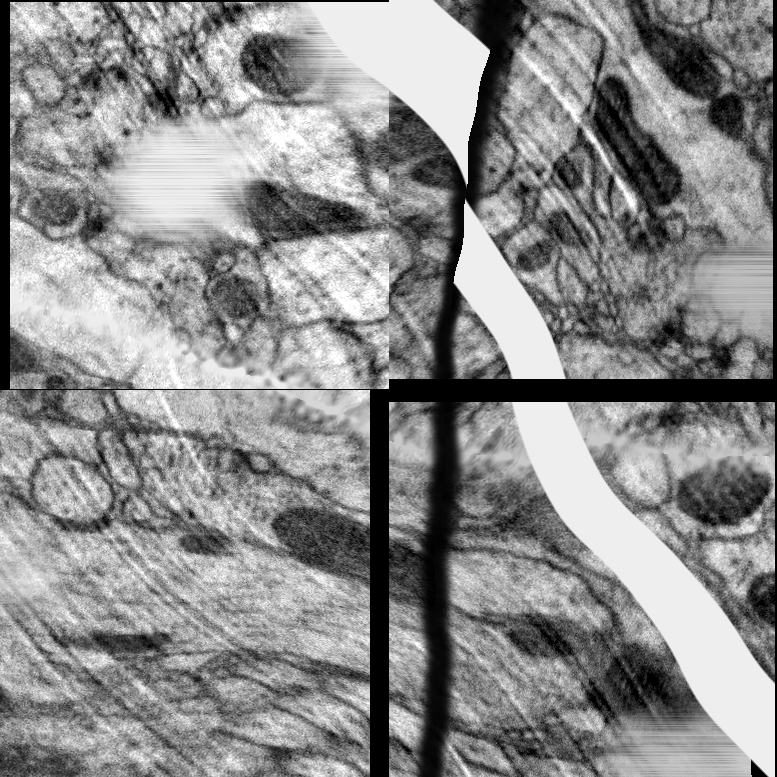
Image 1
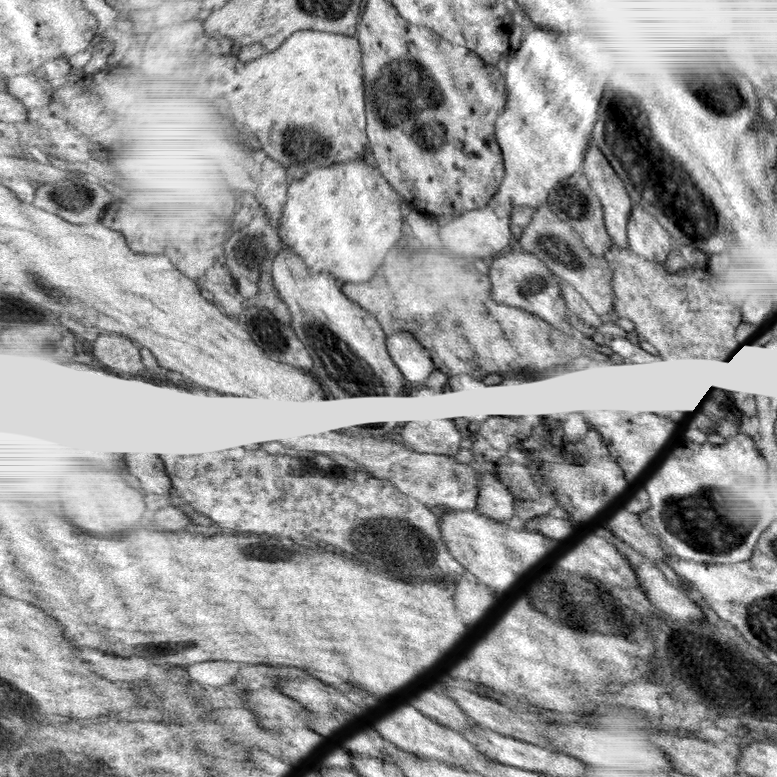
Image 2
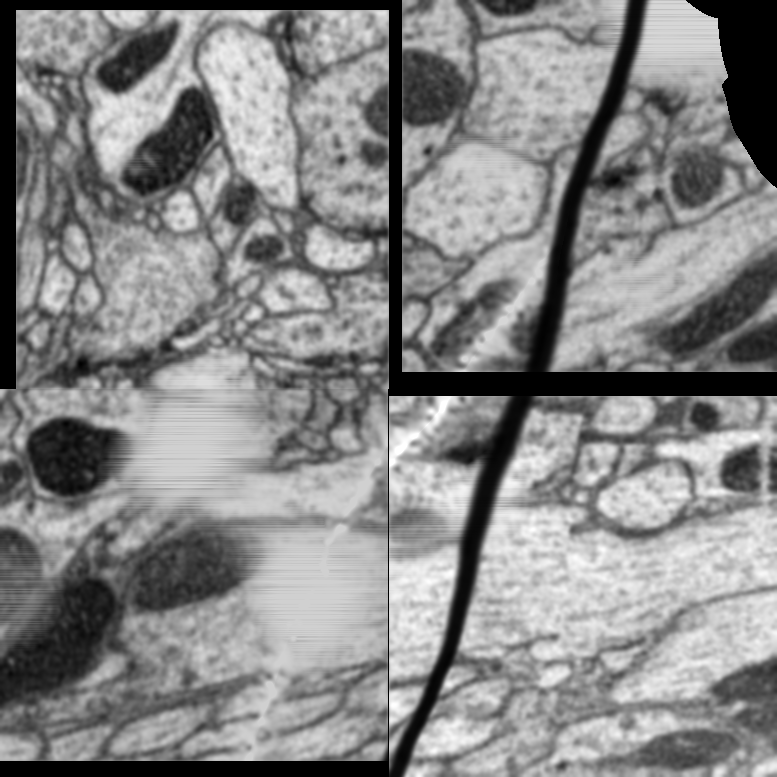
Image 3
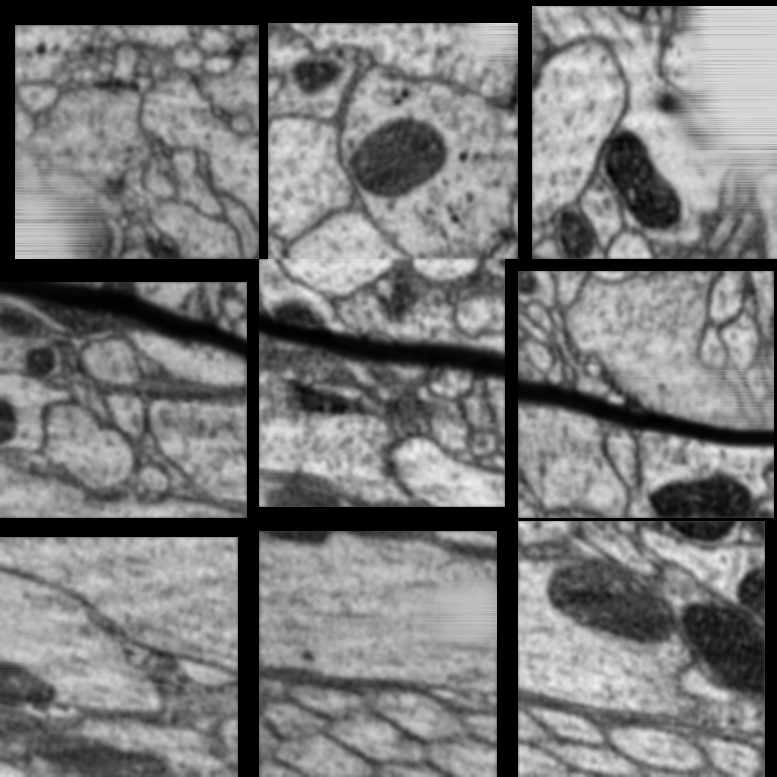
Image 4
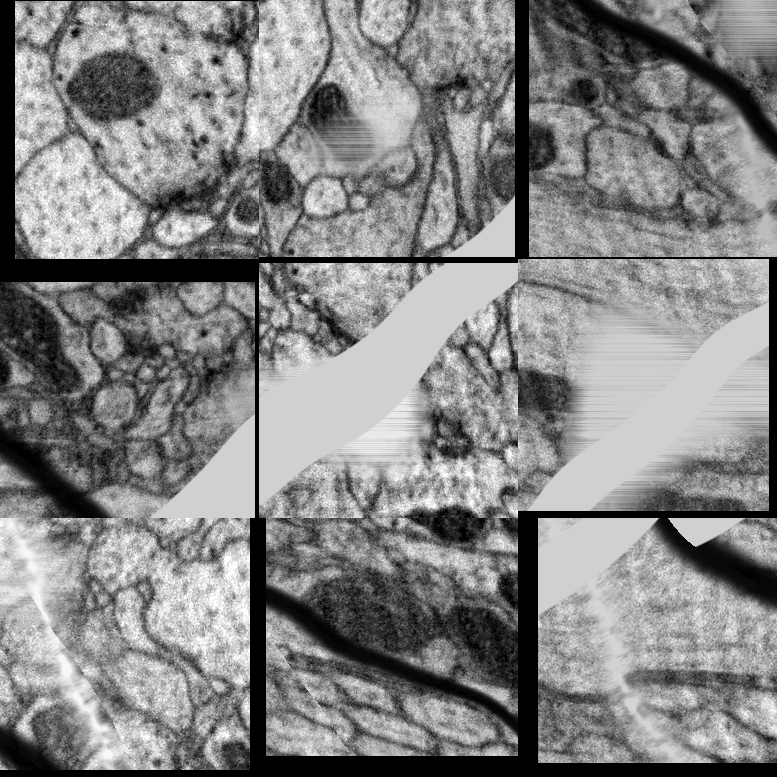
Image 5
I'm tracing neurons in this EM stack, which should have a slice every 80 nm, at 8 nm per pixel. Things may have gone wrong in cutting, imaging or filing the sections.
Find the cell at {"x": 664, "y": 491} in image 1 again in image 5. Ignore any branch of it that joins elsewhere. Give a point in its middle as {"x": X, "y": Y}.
{"x": 366, "y": 481}

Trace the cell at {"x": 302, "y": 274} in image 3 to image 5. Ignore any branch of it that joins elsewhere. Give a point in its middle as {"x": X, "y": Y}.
{"x": 203, "y": 296}

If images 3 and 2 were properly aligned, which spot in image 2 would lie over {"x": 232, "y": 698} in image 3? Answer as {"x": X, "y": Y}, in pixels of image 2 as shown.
{"x": 549, "y": 728}

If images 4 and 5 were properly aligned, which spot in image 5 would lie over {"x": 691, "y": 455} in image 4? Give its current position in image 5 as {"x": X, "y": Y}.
{"x": 430, "y": 482}

